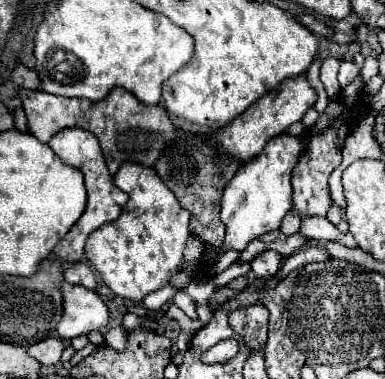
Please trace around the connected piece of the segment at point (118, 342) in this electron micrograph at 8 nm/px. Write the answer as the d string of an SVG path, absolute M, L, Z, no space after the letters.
M114 326L114 328L108 328L104 332L106 344L114 346L114 350L124 350L126 348L126 336L128 336L128 332L122 326Z

